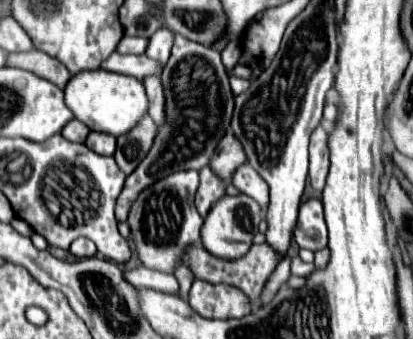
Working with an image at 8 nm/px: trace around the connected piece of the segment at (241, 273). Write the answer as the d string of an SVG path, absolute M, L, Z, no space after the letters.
M198 244L198 246L188 246L188 250L184 250L184 254L180 256L180 264L186 264L194 272L194 276L200 280L206 280L210 284L230 284L230 286L240 288L242 292L250 296L254 306L260 306L260 292L268 276L276 268L278 256L268 244L258 244L258 246L254 244L244 258L238 258L238 262L224 262L224 258L212 258L212 254L208 254L204 246Z

